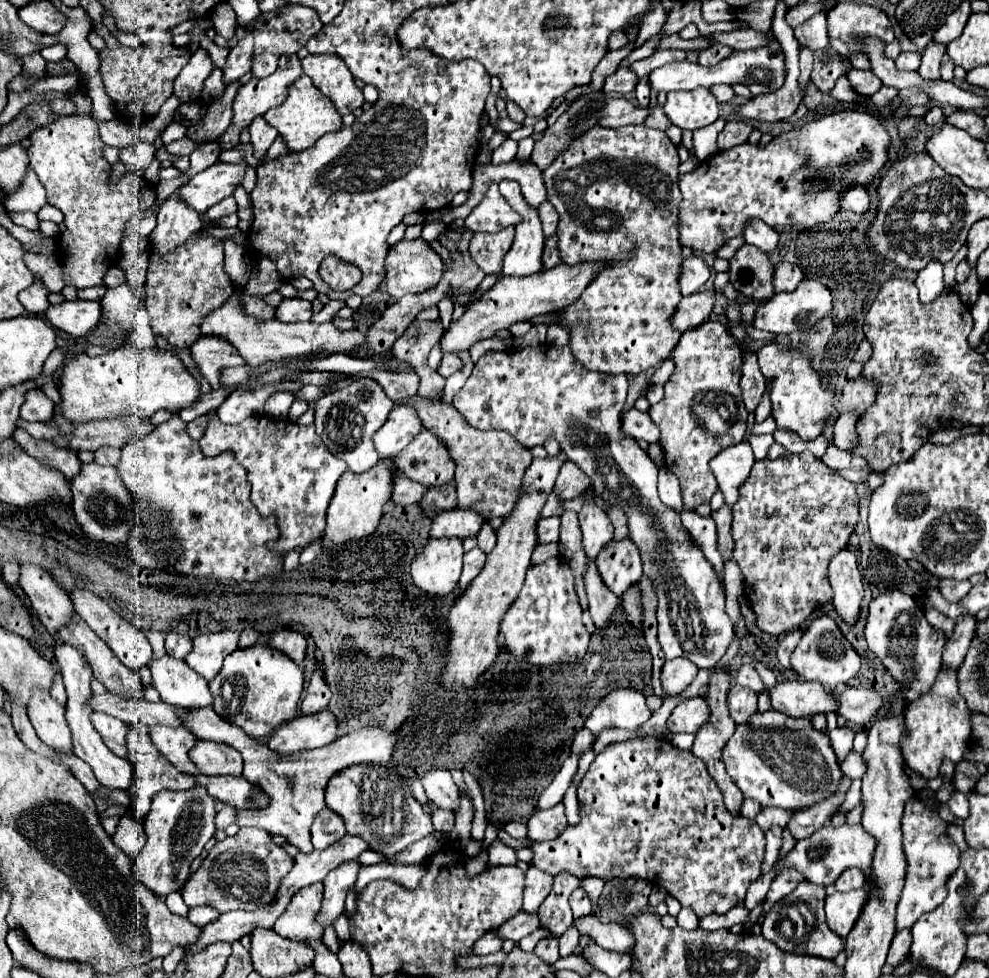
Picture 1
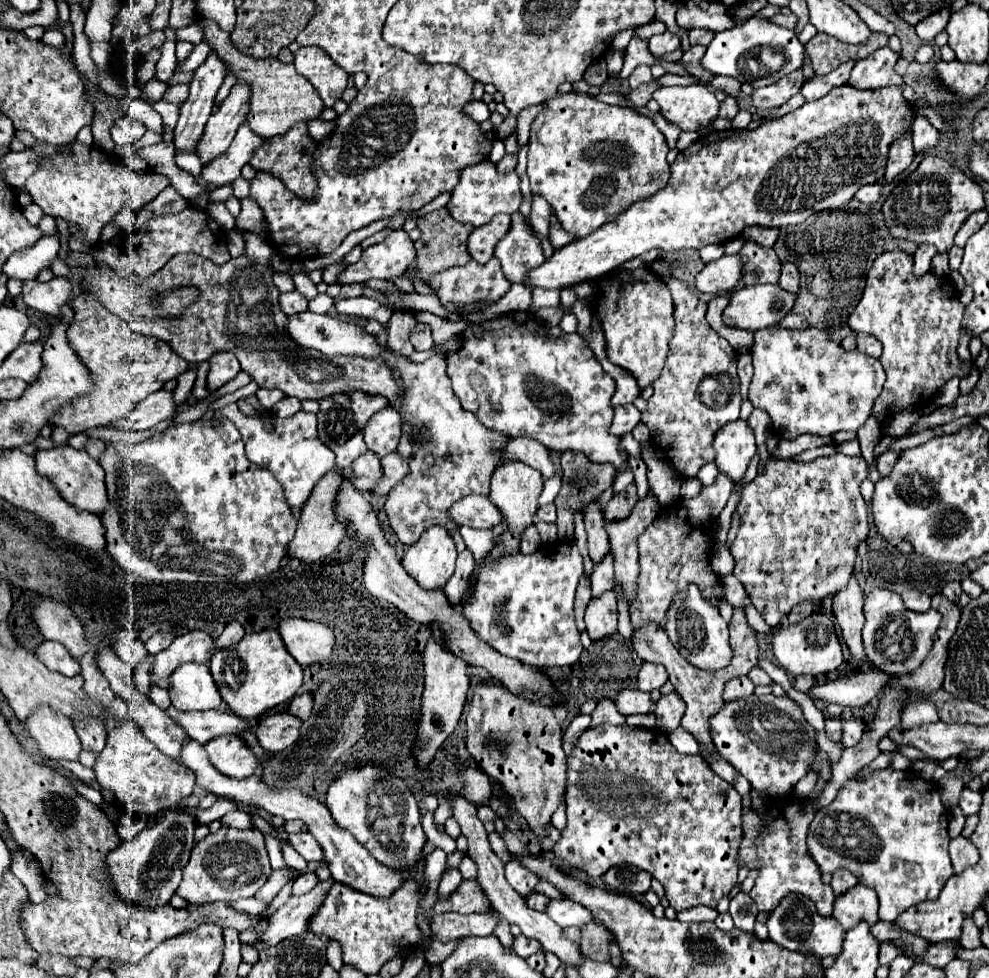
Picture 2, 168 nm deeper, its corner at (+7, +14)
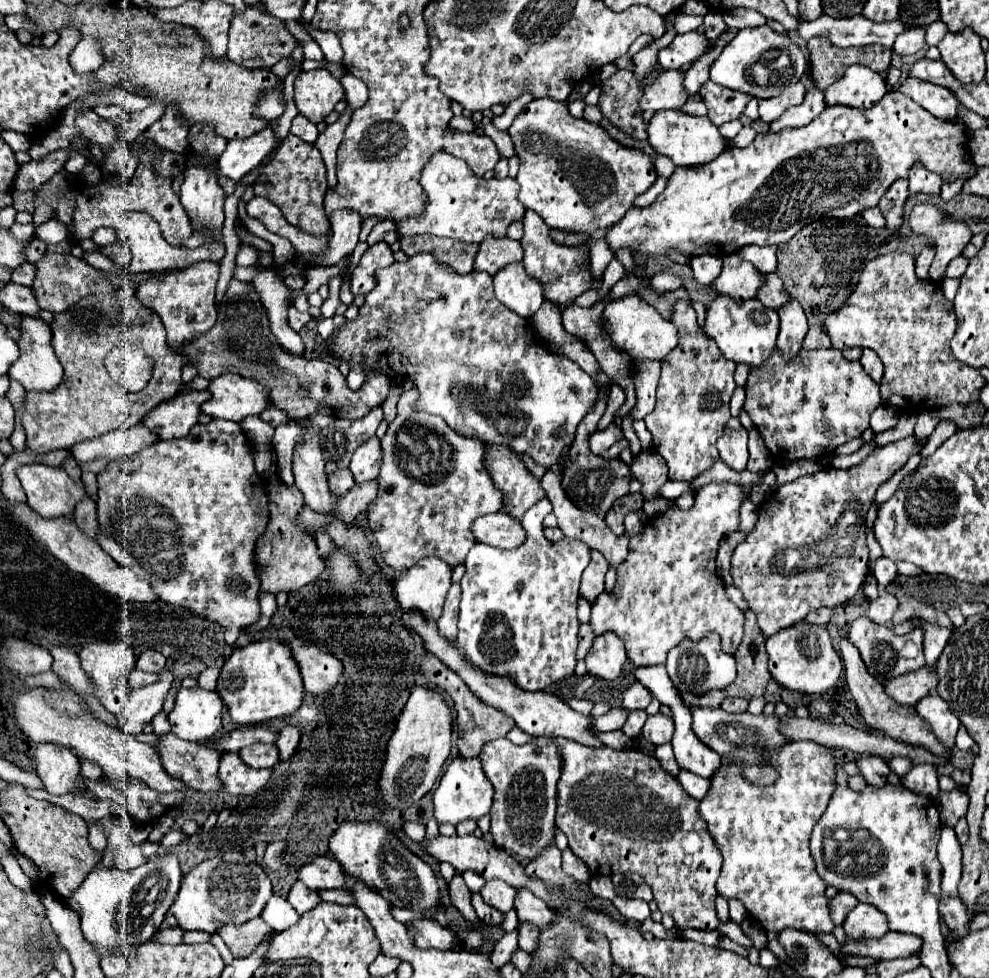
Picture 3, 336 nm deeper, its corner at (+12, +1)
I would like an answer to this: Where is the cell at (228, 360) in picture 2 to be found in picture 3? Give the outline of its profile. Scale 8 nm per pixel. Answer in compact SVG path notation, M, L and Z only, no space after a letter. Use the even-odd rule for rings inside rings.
M238 374L214 378L208 390L212 398L202 404L202 412L212 418L242 422L246 416L260 416L270 406L270 390Z

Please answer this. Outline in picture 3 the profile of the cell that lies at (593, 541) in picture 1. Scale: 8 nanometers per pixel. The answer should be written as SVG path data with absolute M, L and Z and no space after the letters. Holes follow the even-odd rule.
M592 550L592 562L582 574L582 586L580 586L580 596L588 600L590 604L596 602L596 598L604 592L604 576L608 570L606 558L602 558L600 552Z

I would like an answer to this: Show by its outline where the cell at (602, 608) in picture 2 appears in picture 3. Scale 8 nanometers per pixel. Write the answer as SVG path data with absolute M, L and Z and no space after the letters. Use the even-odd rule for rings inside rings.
M604 634L596 638L592 650L586 656L586 668L590 674L602 680L616 680L626 666L626 648L624 642L616 634Z

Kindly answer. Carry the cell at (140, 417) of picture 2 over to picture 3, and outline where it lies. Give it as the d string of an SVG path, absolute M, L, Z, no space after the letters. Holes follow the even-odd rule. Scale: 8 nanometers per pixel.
M190 390L182 392L170 402L158 404L142 420L146 428L156 432L162 440L182 438L198 422L200 406L210 398L210 390Z

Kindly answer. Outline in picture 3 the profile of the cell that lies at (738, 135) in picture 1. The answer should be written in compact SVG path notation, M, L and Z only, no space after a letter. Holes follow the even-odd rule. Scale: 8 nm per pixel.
M706 82L700 90L700 96L702 96L702 102L708 106L708 118L716 126L722 126L724 122L736 120L744 112L746 104L754 98L750 94L744 94L744 92L720 88L714 82Z

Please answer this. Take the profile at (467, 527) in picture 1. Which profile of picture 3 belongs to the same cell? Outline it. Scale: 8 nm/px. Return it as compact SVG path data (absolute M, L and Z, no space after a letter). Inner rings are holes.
M496 512L476 518L474 536L478 538L478 542L496 548L518 548L526 540L522 522L510 518L510 514L506 512Z

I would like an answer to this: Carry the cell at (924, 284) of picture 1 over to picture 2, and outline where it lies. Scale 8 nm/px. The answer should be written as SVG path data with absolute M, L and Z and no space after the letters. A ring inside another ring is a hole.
M919 245L917 247L917 251L913 255L913 273L917 277L921 277L929 271L929 265L931 265L931 259L935 253L937 253L937 249L933 245Z

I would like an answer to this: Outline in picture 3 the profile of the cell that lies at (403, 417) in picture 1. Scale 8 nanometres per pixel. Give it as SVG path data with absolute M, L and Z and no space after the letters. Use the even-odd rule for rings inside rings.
M370 438L370 442L364 442L352 456L350 462L350 472L354 476L354 480L360 482L368 482L374 480L378 476L378 462L382 462L382 454L380 454L380 442L378 438Z

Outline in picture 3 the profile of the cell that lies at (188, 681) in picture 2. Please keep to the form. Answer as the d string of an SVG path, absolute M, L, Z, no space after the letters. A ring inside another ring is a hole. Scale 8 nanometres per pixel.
M180 688L168 720L180 740L206 744L222 726L222 698L204 688Z

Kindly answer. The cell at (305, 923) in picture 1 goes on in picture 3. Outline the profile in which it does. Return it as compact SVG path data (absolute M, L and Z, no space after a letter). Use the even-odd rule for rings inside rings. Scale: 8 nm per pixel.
M300 880L292 886L290 894L288 894L288 902L292 904L292 908L298 912L298 914L304 914L308 910L312 910L314 906L318 906L322 900L320 900L320 894L316 890L310 890L308 886L304 886Z

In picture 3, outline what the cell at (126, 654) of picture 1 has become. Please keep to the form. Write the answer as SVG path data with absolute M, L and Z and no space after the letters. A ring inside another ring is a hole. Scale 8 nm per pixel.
M140 670L130 672L130 686L132 688L142 688L142 686L148 686L154 682L158 682L158 674L142 674Z

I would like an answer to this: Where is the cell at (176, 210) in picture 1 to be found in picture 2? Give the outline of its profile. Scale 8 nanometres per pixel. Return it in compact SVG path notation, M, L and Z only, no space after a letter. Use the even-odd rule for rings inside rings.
M209 53L207 61L195 71L195 77L193 81L189 83L189 97L187 101L181 105L181 115L179 115L179 121L177 121L177 127L173 131L173 145L175 145L175 151L189 151L189 153L195 153L197 151L197 145L201 141L201 135L203 135L203 129L205 129L205 123L211 115L211 107L215 103L215 95L223 83L227 75L227 65L223 65L223 59L217 57L217 53Z

